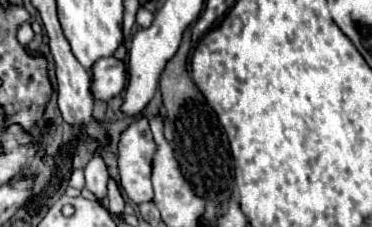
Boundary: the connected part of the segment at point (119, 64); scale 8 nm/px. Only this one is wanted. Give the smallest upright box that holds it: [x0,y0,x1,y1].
[93,56,127,100]

